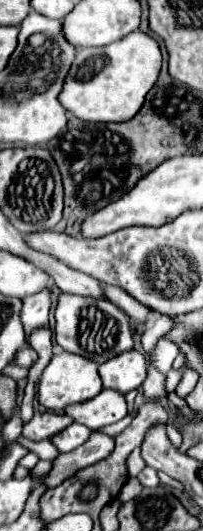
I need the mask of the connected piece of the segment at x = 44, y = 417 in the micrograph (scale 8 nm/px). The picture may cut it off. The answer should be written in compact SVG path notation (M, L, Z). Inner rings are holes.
M57 412L33 414L33 418L23 426L23 436L29 440L45 440L65 430L71 422L73 420L67 414L57 414Z

